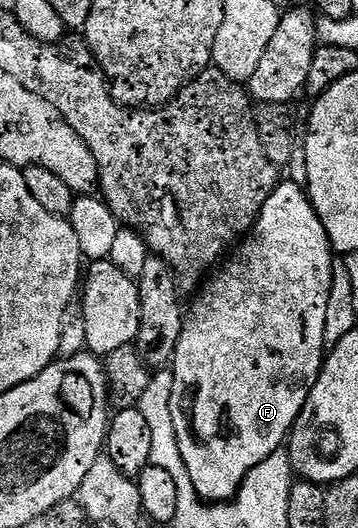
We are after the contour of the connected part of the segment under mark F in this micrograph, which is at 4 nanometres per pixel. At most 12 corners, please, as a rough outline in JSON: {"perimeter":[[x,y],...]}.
{"perimeter":[[280,182],[177,341],[173,429],[234,499],[323,371],[333,252]]}

